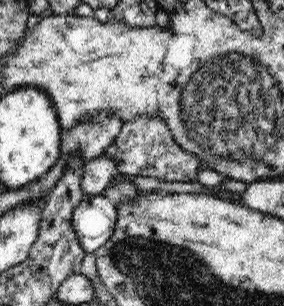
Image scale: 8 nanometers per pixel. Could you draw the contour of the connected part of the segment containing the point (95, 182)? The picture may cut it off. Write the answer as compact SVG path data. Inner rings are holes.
M102 154L85 164L80 185L85 195L100 195L112 177L119 174L115 160Z

